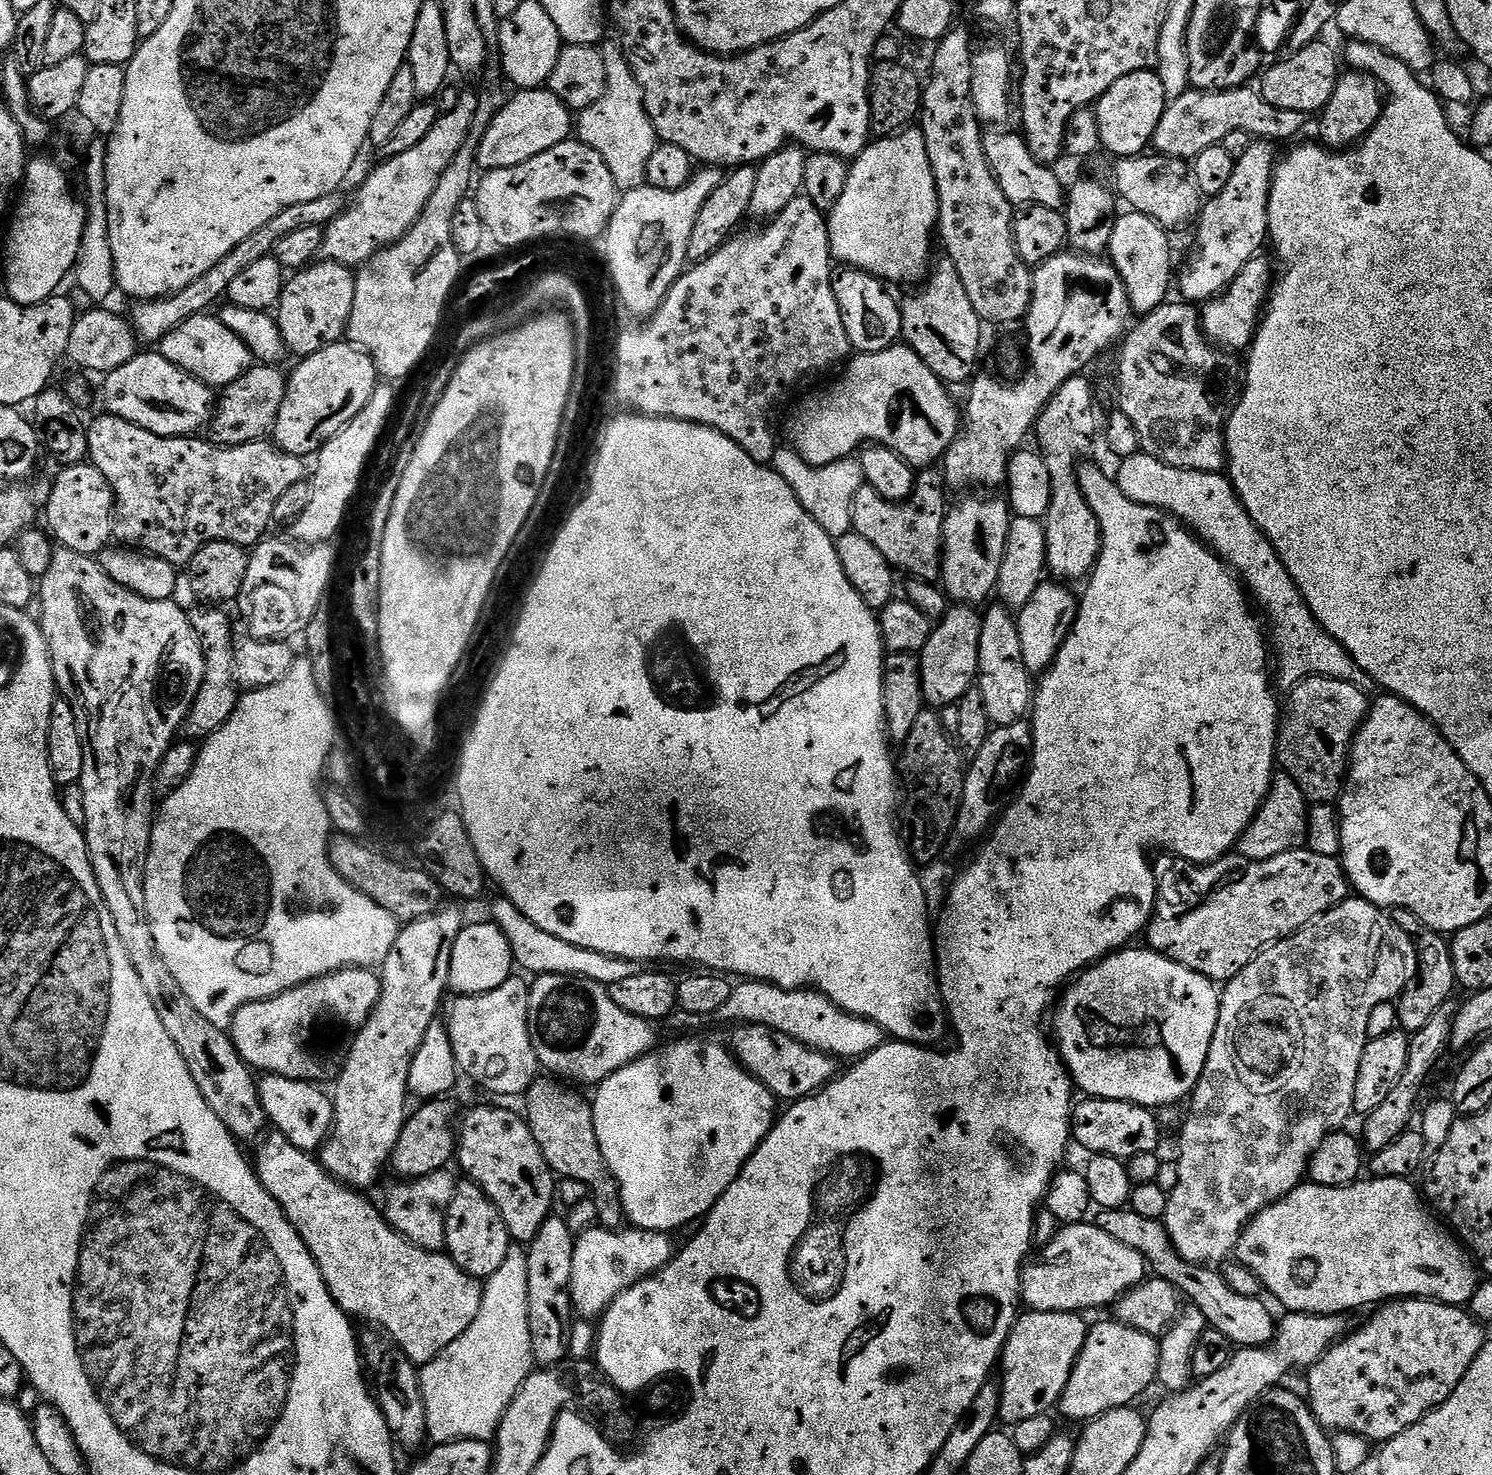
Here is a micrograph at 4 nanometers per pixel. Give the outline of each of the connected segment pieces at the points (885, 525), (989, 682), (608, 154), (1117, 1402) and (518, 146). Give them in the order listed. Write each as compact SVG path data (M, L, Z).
M932 470L923 472L917 477L908 502L901 504L885 500L873 487L860 487L855 494L851 522L854 532L871 540L882 550L888 564L897 569L910 570L915 577L932 582L939 575L946 503L944 504L937 473L935 476Z
M999 607L990 609L988 613L985 611L980 622L982 634L978 642L978 687L989 721L996 728L1005 728L1021 723L1029 715L1034 699L1034 680L1022 658L1022 642L1018 638L1013 613L1007 607Z
M619 43L607 44L602 48L608 75L606 94L602 94L594 106L579 113L578 139L602 154L602 162L606 162L617 189L626 193L645 187L646 162L650 162L650 154L658 143L658 137L644 109L642 86L638 86L638 78L634 78L628 59L624 57Z
M1108 1318L1101 1324L1093 1323L1088 1329L1088 1337L1074 1362L1070 1382L1058 1405L1068 1420L1087 1422L1096 1420L1115 1408L1129 1407L1151 1384L1157 1383L1159 1339L1150 1334L1142 1334L1125 1324L1119 1324L1114 1318Z
M547 87L520 90L515 95L493 116L492 125L480 139L476 162L481 169L493 172L499 168L530 162L530 158L566 142L573 135L572 109L564 105L553 92L549 92Z

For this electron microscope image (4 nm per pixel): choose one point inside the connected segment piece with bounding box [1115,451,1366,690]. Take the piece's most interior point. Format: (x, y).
(1206, 503)

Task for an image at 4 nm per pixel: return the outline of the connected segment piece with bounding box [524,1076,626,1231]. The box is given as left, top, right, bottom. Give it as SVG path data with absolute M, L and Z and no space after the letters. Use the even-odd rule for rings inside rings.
M539 1077L524 1095L524 1117L553 1173L561 1179L586 1185L591 1190L590 1199L596 1204L597 1225L619 1231L626 1224L620 1187L613 1178L598 1144L591 1103L571 1088L571 1085L557 1079Z

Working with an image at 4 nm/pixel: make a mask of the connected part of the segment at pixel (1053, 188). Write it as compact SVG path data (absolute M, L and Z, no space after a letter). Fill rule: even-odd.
M988 130L984 132L984 153L988 159L990 170L1006 198L1017 209L1054 208L1063 209L1066 203L1066 192L1060 189L1060 180L1052 173L1047 164L1035 160L1030 154L1023 135L1004 130Z

